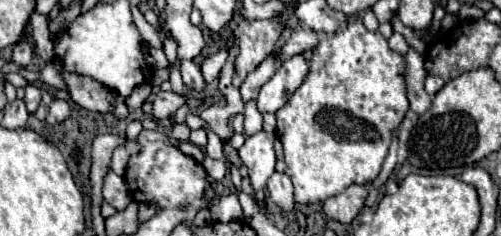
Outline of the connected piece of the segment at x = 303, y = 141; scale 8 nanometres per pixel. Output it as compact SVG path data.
M361 20L341 26L337 32L323 36L311 52L311 74L303 86L291 94L287 104L275 112L277 138L285 150L287 176L295 186L295 202L323 202L341 194L351 184L367 184L375 180L387 158L393 134L409 110L405 88L405 56L389 50L381 32L369 32Z

